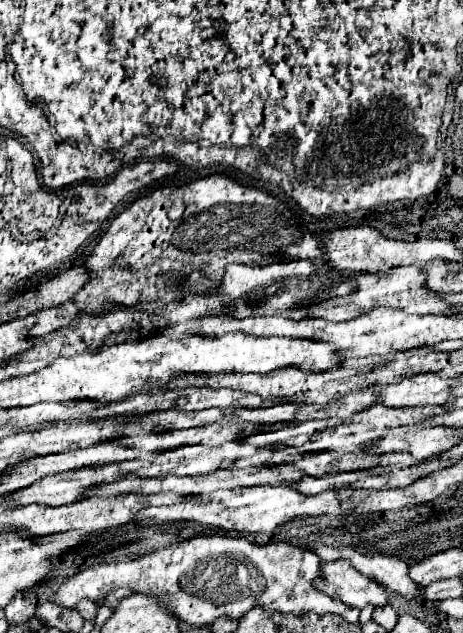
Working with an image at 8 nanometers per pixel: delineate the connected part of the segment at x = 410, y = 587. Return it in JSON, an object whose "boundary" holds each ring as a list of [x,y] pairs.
{"boundary":[[[344,549],[342,559],[350,561],[352,567],[370,575],[370,579],[386,585],[386,589],[396,591],[398,595],[402,595],[408,601],[412,601],[420,595],[420,589],[408,577],[408,565],[398,557],[386,557],[386,555],[370,557],[370,555],[360,555],[352,549]]]}

